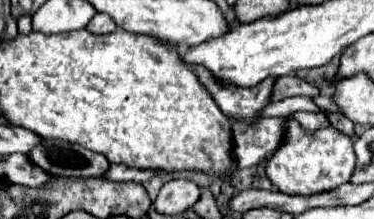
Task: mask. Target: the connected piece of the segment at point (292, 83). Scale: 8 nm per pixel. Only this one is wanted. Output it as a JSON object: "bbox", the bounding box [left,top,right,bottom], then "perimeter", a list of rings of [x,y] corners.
{"bbox":[271,75,319,103],"perimeter":[[[287,75],[283,79],[275,81],[275,95],[271,95],[271,103],[275,101],[283,101],[287,97],[295,97],[295,95],[307,95],[307,97],[315,97],[319,91],[309,85],[307,81],[295,77],[295,75]]]}

